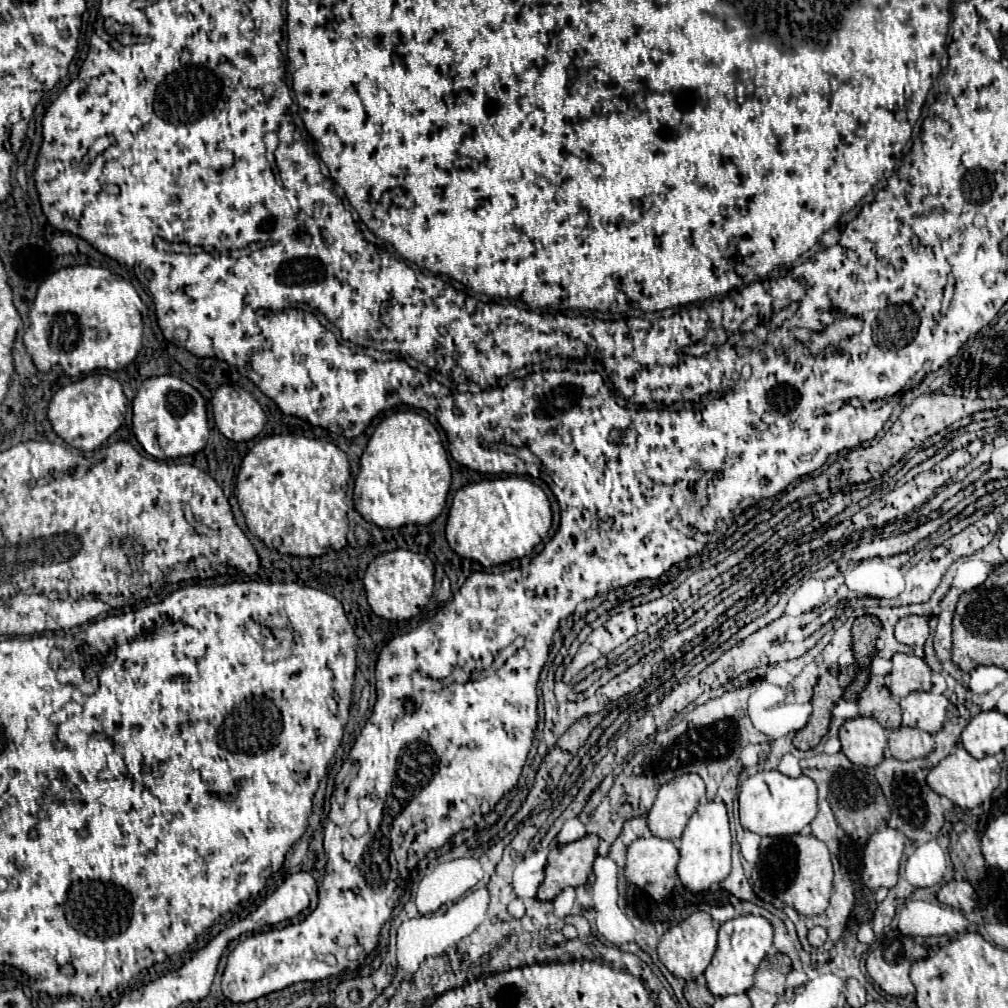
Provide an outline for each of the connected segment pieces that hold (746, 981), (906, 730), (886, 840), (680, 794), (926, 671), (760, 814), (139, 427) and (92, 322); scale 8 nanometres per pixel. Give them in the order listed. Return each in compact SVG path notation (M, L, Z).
M744 915L722 923L718 929L718 945L716 945L712 963L704 973L710 993L716 997L746 993L752 987L754 971L758 969L760 961L766 957L766 951L770 947L772 947L772 925L764 917Z
M900 727L888 731L888 749L892 757L910 761L910 759L926 757L934 749L934 739L926 731L914 727Z
M880 827L864 847L862 881L868 889L894 887L898 881L898 867L904 853L906 837L892 827Z
M694 773L674 777L670 783L662 785L648 813L652 835L660 839L678 839L704 795L704 781Z
M896 653L892 657L892 671L888 673L888 689L894 697L904 697L910 691L930 691L930 667L916 655Z
M758 771L740 785L740 823L746 831L760 837L802 833L812 823L816 813L816 785L806 775L792 779L780 771Z
M162 375L146 379L132 401L132 411L134 411L132 417L134 435L138 443L144 447L144 451L156 459L164 461L194 455L208 441L210 429L206 417L206 403L192 385L188 385L178 377Z
M78 265L58 269L40 283L36 291L36 299L28 315L30 325L24 333L26 351L32 355L34 365L42 373L60 367L68 377L76 377L96 369L122 369L134 361L142 347L142 315L138 305L142 305L142 301L132 283L102 266Z

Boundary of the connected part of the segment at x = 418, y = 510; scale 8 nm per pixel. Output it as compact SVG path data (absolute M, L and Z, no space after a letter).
M400 411L382 419L360 457L360 473L354 485L356 511L368 523L374 523L378 527L396 529L408 523L426 525L432 523L442 513L448 491L450 491L450 463L436 427L416 411Z

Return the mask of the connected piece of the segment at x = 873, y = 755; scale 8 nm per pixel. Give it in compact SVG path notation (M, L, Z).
M872 717L848 719L838 731L842 753L856 765L874 767L884 759L886 729Z

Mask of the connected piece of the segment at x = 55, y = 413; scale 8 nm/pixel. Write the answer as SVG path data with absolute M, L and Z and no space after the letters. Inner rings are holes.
M92 373L92 375L86 375L86 377L66 385L66 387L60 387L52 395L50 405L48 405L48 419L50 419L56 435L60 435L70 447L76 447L82 451L98 449L122 425L124 415L126 415L126 395L122 393L122 385L104 373Z

